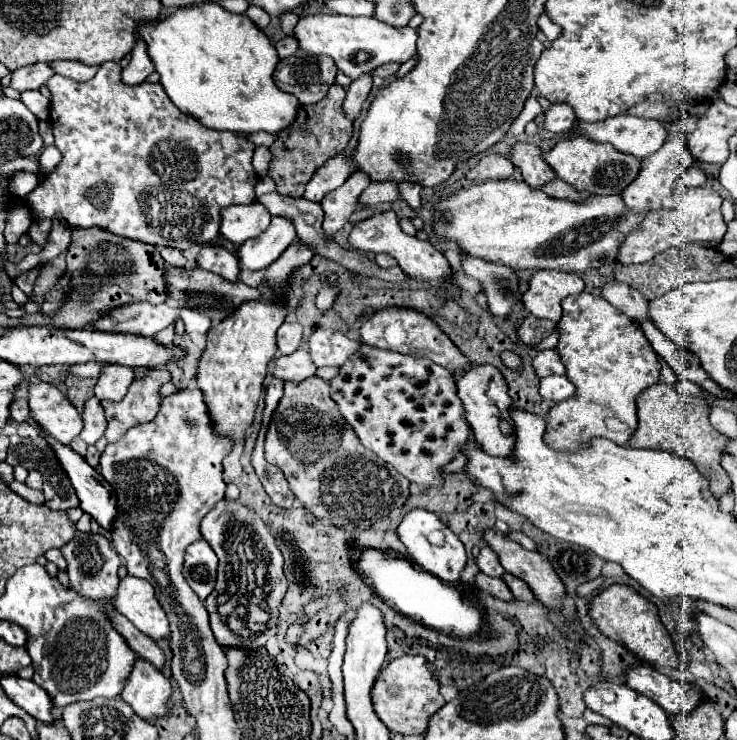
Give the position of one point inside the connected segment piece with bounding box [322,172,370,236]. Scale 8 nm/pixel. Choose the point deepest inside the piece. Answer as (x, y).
(338, 207)

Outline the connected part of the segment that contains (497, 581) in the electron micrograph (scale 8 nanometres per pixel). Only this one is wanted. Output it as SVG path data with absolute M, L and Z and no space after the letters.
M478 572L478 576L476 576L476 584L478 584L480 590L488 592L488 594L494 596L494 598L500 598L502 602L514 602L512 592L510 592L510 588L506 586L506 582L504 582L502 578L490 578L490 576Z

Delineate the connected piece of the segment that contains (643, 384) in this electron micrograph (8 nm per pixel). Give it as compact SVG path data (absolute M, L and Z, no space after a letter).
M590 292L568 296L562 302L562 318L556 324L556 330L560 332L556 350L560 354L562 364L566 366L566 378L576 386L576 392L572 398L556 402L554 408L548 412L546 416L548 432L544 440L548 442L548 446L562 452L584 448L592 436L602 436L620 446L626 446L638 424L636 398L646 388L650 388L652 384L660 380L662 364L658 362L658 354L652 350L644 332L640 332L640 326L634 320L624 316L618 308L608 304L602 296L596 296Z

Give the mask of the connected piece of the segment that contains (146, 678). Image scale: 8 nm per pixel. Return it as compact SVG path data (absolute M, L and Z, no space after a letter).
M138 660L120 696L140 718L164 718L170 714L172 684L150 662Z

